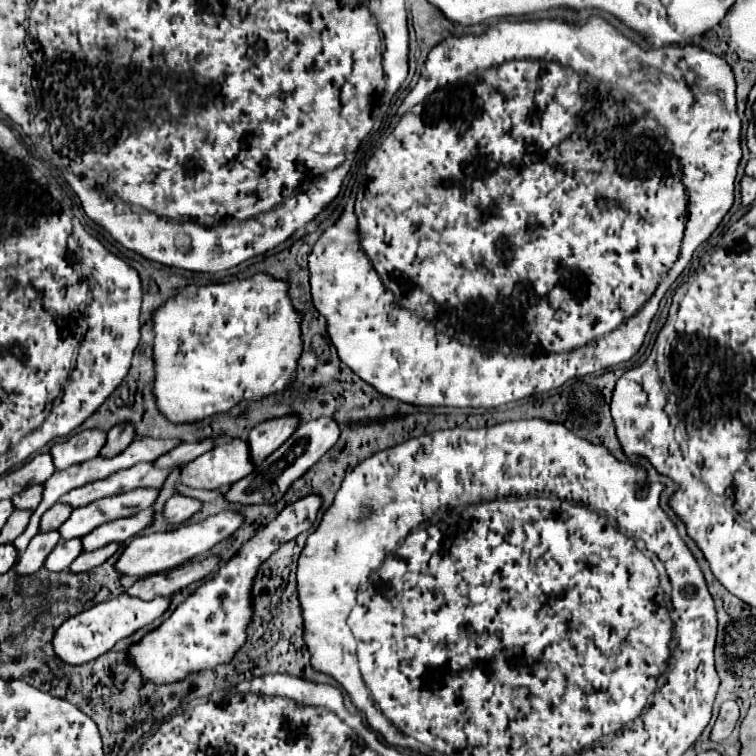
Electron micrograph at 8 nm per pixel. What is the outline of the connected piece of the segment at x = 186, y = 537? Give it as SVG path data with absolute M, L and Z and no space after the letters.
M222 511L222 513L212 515L206 521L196 523L196 525L182 525L178 529L172 529L172 531L148 533L148 535L134 537L126 545L126 549L120 553L118 561L114 563L114 569L118 573L130 575L130 577L142 577L142 575L148 575L148 573L160 573L160 571L176 569L176 567L184 565L186 561L190 561L192 557L210 551L216 543L220 543L226 537L230 537L242 525L242 521L244 519L238 513L234 513L234 511Z

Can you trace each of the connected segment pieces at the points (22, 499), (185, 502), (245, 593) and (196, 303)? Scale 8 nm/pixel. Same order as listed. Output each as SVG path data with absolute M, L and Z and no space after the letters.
M32 485L28 489L24 489L24 493L18 493L16 497L12 497L12 505L14 509L36 509L36 505L40 503L40 485Z
M174 495L166 501L164 505L164 517L168 523L182 523L188 517L192 517L198 509L202 507L200 501L190 499L190 497L182 497L182 495Z
M308 495L298 499L296 503L284 507L278 517L274 521L270 521L262 531L258 531L252 539L248 539L230 561L222 563L220 569L216 571L214 577L210 577L210 581L204 581L200 587L196 587L174 611L172 615L162 621L160 627L152 629L150 633L146 633L138 643L134 643L128 649L128 663L140 671L144 681L150 681L154 685L164 685L164 683L174 683L174 681L182 681L186 675L190 673L200 673L200 671L208 671L214 669L216 665L224 665L230 663L232 657L238 653L238 649L246 643L246 629L252 623L252 583L254 577L258 573L258 567L286 541L294 539L296 535L308 531L314 521L316 521L316 513L320 509L320 497L318 495Z
M256 273L244 281L230 281L230 283L214 283L214 285L188 285L182 287L178 295L170 297L166 303L162 303L154 313L152 313L152 325L154 325L154 383L152 383L152 395L156 399L158 411L172 423L196 423L206 417L212 417L216 413L226 413L240 401L260 401L264 397L276 395L284 389L290 387L290 383L296 379L296 369L298 369L298 357L300 357L300 347L302 347L302 335L300 335L300 323L302 323L302 313L294 309L288 293L288 283L284 279L276 279L270 273Z

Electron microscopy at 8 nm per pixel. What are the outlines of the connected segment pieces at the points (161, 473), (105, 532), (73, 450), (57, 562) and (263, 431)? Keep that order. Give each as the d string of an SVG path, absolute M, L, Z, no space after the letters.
M140 463L140 465L128 467L128 469L116 471L106 479L92 481L88 485L72 489L60 497L60 503L66 503L72 509L76 509L76 507L84 507L96 499L128 493L128 491L140 489L140 487L160 489L168 473L170 473L170 469L156 469L152 463Z
M152 509L140 511L132 517L122 517L116 521L110 521L106 525L96 527L92 533L82 537L82 551L94 551L108 543L124 543L126 539L134 537L138 531L142 531L152 521Z
M102 429L80 431L76 435L68 437L66 441L54 443L50 447L52 463L56 469L66 469L70 465L94 459L100 453L104 441L106 441L106 433Z
M60 539L58 545L52 549L52 553L44 561L44 569L48 571L66 571L68 565L80 555L80 539Z
M280 417L276 421L266 421L256 425L248 435L248 447L252 455L252 463L264 461L270 453L274 453L296 429L296 421L292 417Z

